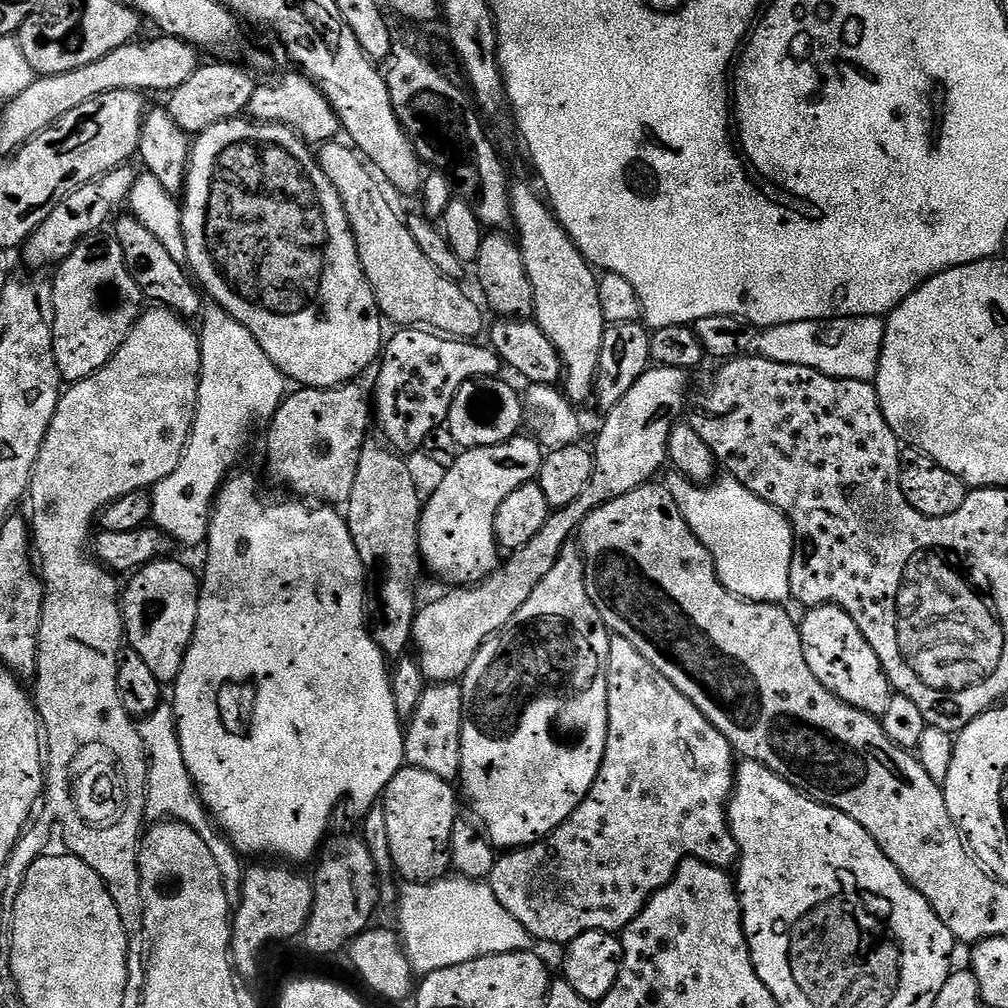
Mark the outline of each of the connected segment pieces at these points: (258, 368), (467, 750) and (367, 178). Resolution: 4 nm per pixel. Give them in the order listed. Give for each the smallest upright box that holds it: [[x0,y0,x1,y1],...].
[[151,303,286,548],[458,546,612,849],[318,143,485,340]]

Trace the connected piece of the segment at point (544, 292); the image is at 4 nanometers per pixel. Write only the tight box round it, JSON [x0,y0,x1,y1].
[511,183,606,406]

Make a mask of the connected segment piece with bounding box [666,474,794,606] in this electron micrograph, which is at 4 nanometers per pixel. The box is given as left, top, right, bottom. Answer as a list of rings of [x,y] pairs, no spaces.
[[[672,474],[666,480],[666,487],[674,502],[678,502],[678,510],[682,510],[690,530],[708,547],[726,590],[743,600],[757,600],[760,604],[784,606],[792,600],[792,526],[777,508],[750,494],[742,482],[727,474],[707,486]]]

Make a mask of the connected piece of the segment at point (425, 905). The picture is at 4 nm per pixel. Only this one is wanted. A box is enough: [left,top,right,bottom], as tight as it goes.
[398,878,533,974]

